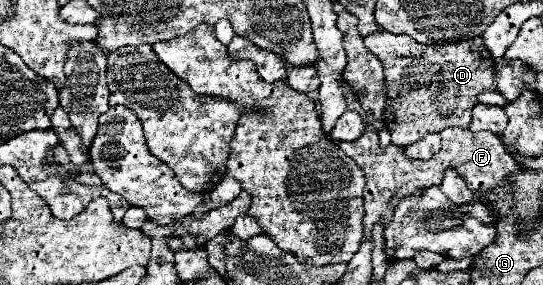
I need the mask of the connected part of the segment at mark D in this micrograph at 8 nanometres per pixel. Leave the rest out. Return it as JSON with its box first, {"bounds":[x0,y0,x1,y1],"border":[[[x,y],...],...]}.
{"bounds":[364,31,494,147],"border":[[[376,31],[364,37],[364,45],[384,63],[388,99],[384,123],[396,147],[406,147],[426,133],[438,133],[446,127],[468,127],[476,95],[494,91],[494,59],[484,47],[482,37],[452,41],[442,45],[422,45],[410,35]]]}

